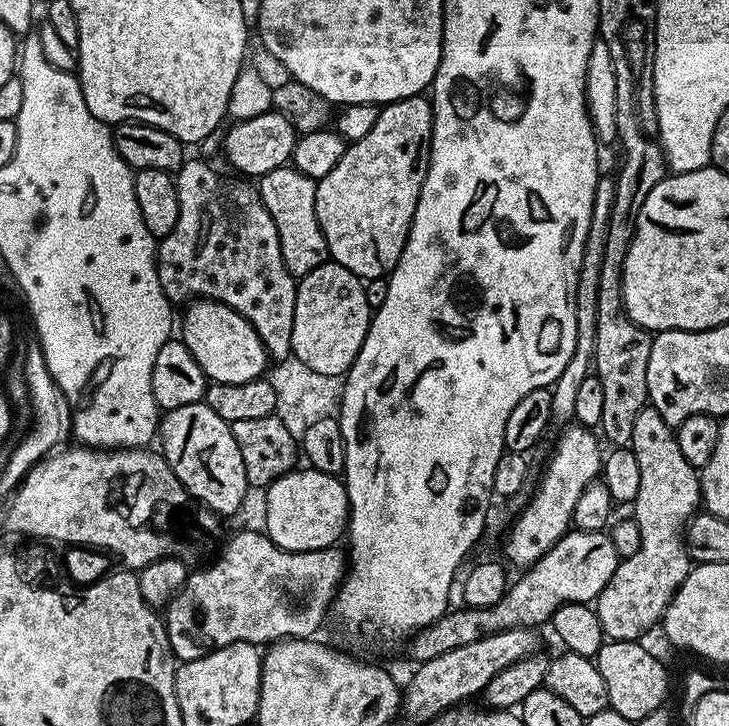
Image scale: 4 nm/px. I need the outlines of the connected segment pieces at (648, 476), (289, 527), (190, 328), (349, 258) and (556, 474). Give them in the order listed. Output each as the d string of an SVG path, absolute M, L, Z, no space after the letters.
M645 406L638 414L630 447L634 458L638 458L642 477L638 485L638 498L634 501L634 519L638 530L641 531L641 545L635 554L619 561L616 571L594 601L598 622L602 622L602 630L608 640L639 641L643 632L650 631L655 624L657 627L663 621L668 604L694 567L694 561L688 556L688 547L684 545L684 529L702 504L700 472L694 466L690 466L686 458L682 458L675 431L665 422L662 414L658 414L658 410Z
M300 466L268 485L263 496L266 535L287 552L330 548L339 541L336 540L339 536L341 539L345 535L348 492L340 476L322 474L311 466Z
M199 298L191 301L184 310L184 321L178 324L179 339L183 340L186 350L194 354L194 362L202 366L211 383L250 382L265 375L264 367L270 364L270 357L254 326L250 326L242 314L217 300Z
M427 95L411 96L381 107L378 122L366 138L351 141L345 147L338 166L316 181L316 217L326 238L329 257L359 276L362 281L387 277L396 268L406 246L414 210L428 173L428 155L432 145L432 101Z
M571 426L556 440L556 449L540 476L536 493L528 500L528 505L520 512L520 517L512 524L508 537L504 540L503 559L509 565L517 564L520 570L531 567L548 550L555 546L572 528L572 515L582 490L602 472L601 441L595 431L583 426Z

